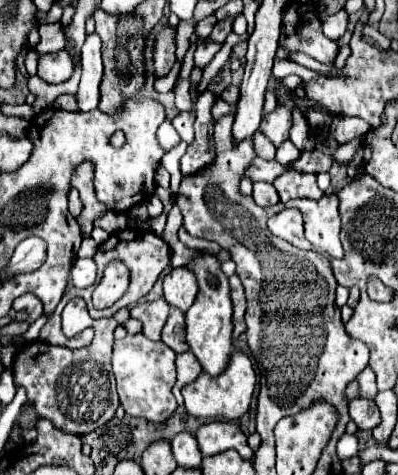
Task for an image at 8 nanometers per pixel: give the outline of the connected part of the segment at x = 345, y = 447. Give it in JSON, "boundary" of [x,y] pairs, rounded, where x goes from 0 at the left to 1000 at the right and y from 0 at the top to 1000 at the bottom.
{"boundary":[[[867,912],[867,916],[857,920],[857,928],[847,933],[847,958],[852,958],[852,966],[897,962],[897,958],[902,958],[902,928],[897,928],[897,920]]]}

